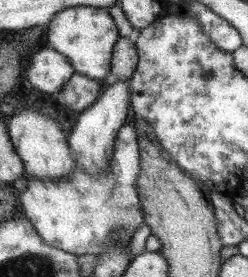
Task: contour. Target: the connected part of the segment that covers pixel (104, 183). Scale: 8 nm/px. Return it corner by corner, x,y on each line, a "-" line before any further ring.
132,118
119,129
111,162
101,174
89,175
83,167
76,166
69,176
61,176
61,180
30,179
25,191
17,192
19,210
47,245
77,256
87,253
101,256
107,247
128,245
145,221
137,192
139,167
140,151

